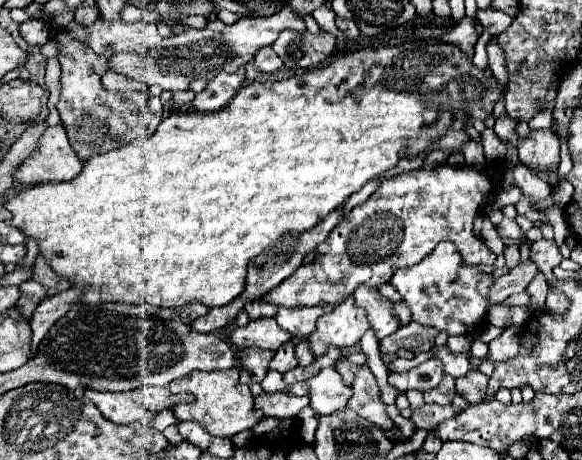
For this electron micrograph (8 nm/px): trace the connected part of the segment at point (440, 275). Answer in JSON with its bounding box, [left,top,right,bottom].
[391,242,493,336]

